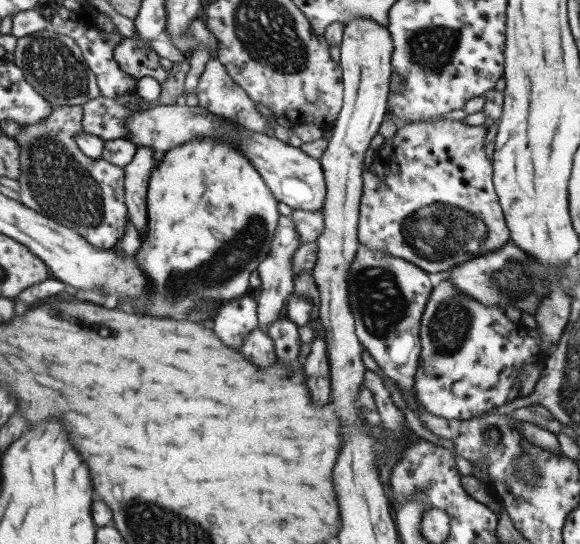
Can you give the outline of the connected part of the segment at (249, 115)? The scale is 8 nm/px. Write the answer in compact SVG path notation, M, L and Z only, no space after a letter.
M212 59L206 62L204 71L199 77L195 93L199 99L198 105L202 106L202 108L206 108L215 114L221 114L221 116L227 120L242 125L246 130L255 132L266 131L268 133L274 131L273 125L269 122L268 117L262 115L258 109L256 109L255 103L239 85L235 84L235 81L230 77L230 74L218 59Z

